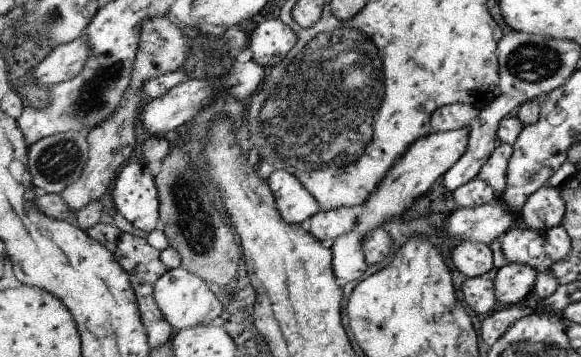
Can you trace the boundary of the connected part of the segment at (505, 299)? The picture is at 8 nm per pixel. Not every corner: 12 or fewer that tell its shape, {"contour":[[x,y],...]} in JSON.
{"contour":[[509,263],[495,275],[503,305],[524,304],[540,272]]}

